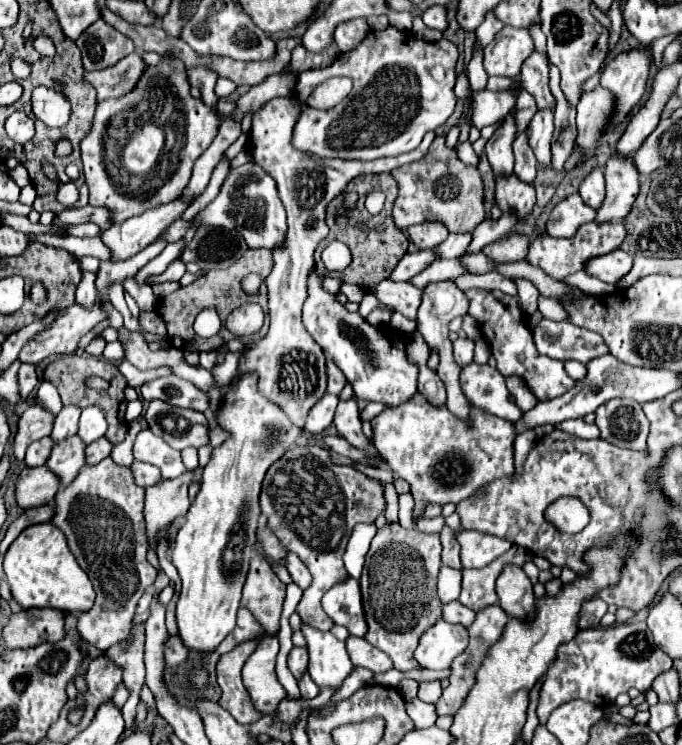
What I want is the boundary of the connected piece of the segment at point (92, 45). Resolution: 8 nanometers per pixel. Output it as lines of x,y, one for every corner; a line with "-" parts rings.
104,19
92,23
76,41
82,51
82,63
86,71
98,71
114,65
122,57
134,51
134,45
128,37
108,25

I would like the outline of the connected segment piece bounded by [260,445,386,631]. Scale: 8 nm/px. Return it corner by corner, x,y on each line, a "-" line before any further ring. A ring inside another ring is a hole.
304,445
286,451
266,473
260,493
260,509
280,543
296,553
312,573
312,583
304,589
296,607
304,625
330,631
334,621
324,613
320,597
336,583
348,579
342,563
344,545
354,525
374,523
384,513
384,487
350,465
332,465
330,451
320,445

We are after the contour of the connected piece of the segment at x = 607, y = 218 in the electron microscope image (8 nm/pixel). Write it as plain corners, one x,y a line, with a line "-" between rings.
612,155
604,167
606,177
606,197
596,211
594,223
610,223
614,219
624,219
638,195
638,173
632,159

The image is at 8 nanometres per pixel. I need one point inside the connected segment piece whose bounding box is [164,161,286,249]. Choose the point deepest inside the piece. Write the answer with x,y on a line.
248,199

